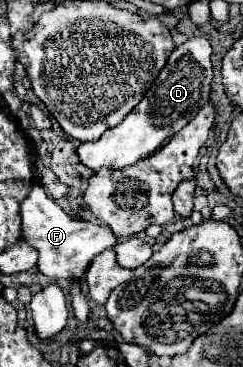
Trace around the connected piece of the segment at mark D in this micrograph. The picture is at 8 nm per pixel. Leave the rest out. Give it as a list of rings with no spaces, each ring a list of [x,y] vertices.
[[[193,37],[179,45],[167,65],[161,69],[153,87],[145,93],[141,103],[113,129],[107,129],[93,143],[79,143],[79,161],[91,171],[99,169],[123,169],[139,159],[153,155],[157,149],[167,145],[173,135],[177,135],[209,101],[209,83],[213,79],[211,67],[211,43],[205,37]]]

